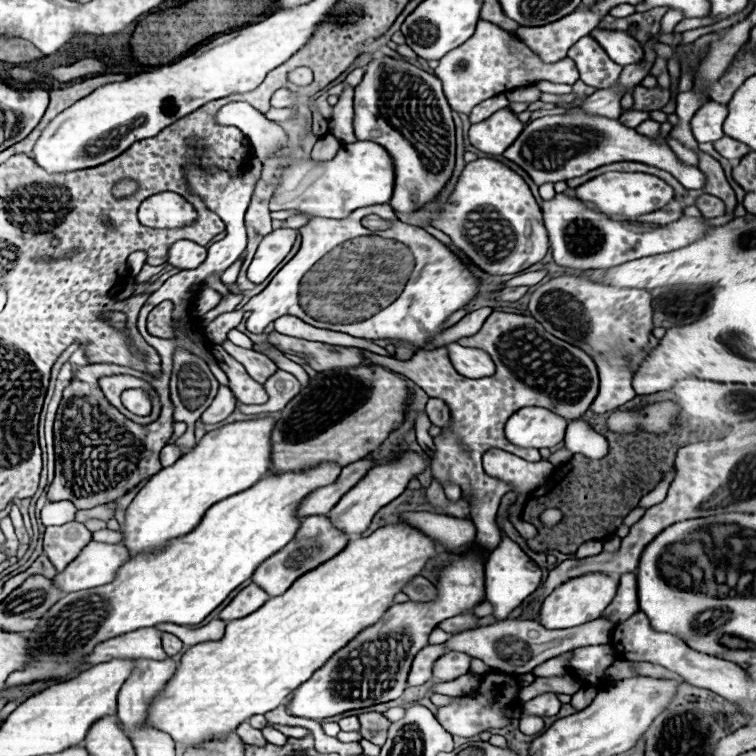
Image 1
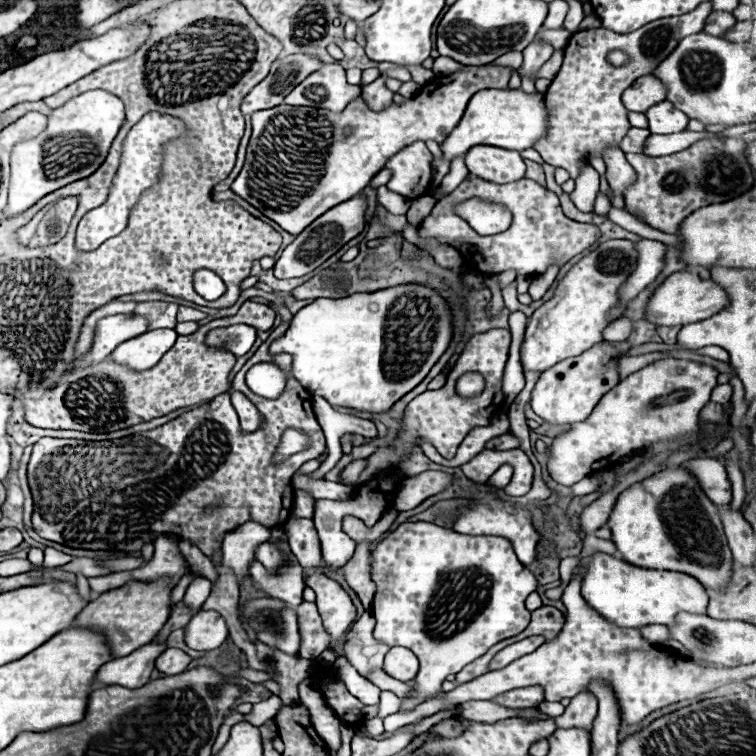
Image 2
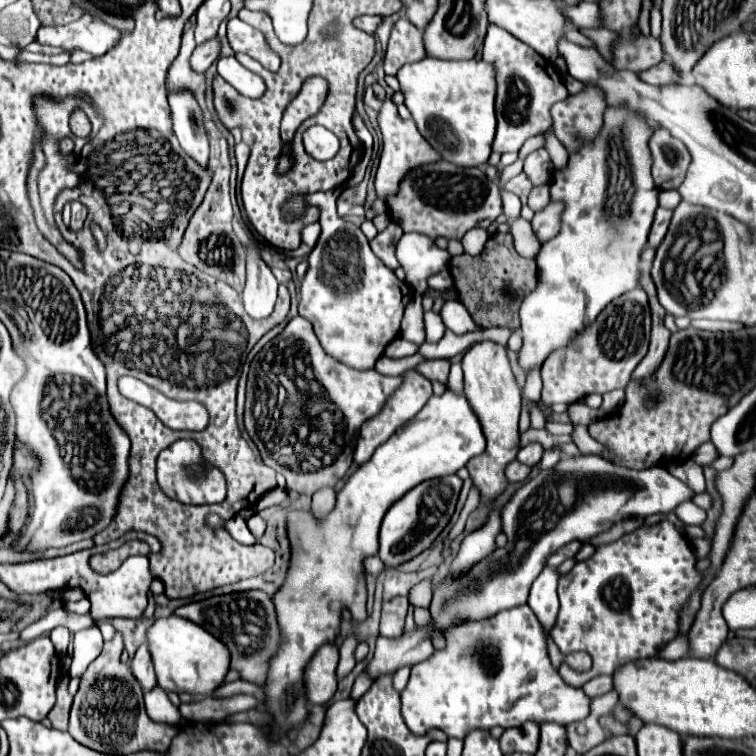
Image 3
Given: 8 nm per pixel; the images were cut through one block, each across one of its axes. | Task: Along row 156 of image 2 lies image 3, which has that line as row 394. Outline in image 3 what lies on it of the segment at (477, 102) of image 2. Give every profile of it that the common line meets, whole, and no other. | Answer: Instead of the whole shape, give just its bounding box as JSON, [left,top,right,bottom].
[262,390,486,742]

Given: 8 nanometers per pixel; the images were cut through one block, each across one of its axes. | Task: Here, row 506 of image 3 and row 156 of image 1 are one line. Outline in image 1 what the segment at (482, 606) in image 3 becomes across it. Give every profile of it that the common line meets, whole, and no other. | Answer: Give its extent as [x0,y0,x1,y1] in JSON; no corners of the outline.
[504,110,704,190]

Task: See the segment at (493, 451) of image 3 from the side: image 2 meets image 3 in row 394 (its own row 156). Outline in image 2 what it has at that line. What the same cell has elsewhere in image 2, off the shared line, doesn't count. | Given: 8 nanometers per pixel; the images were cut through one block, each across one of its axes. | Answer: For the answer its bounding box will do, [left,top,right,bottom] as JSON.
[464,146,526,184]

